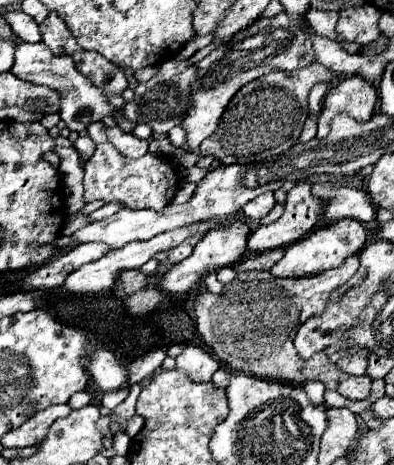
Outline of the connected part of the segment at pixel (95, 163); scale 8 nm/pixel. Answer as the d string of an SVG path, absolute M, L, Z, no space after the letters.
M99 121L93 122L87 128L87 134L97 144L97 150L85 162L85 178L83 178L85 194L83 194L83 200L85 202L93 202L93 200L119 202L123 208L129 208L129 210L143 210L143 208L159 210L159 208L165 208L173 200L173 194L177 192L177 186L179 186L179 170L175 168L175 164L171 160L165 160L165 158L155 156L155 154L145 154L137 160L123 158L107 142L106 127Z

